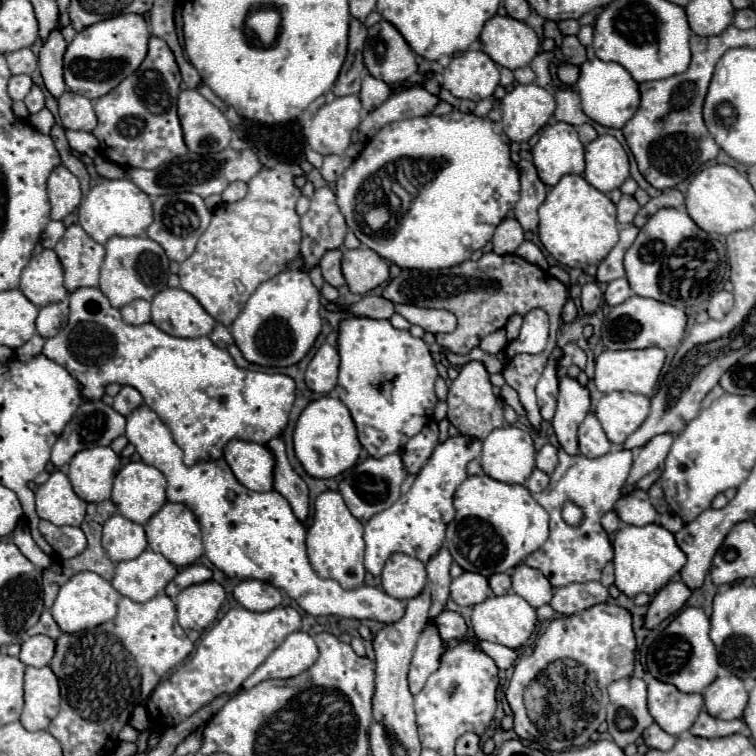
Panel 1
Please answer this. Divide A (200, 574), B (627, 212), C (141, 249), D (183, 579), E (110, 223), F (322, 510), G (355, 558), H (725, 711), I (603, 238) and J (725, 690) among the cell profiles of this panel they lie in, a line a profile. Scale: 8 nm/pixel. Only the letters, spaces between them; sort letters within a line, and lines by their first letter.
A D
B
C
E
F G
H J
I

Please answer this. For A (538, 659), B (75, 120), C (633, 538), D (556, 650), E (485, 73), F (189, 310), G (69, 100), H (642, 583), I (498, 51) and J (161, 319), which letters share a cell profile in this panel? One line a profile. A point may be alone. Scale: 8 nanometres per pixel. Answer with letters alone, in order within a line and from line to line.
A D
B G
C H
E
F J
I

